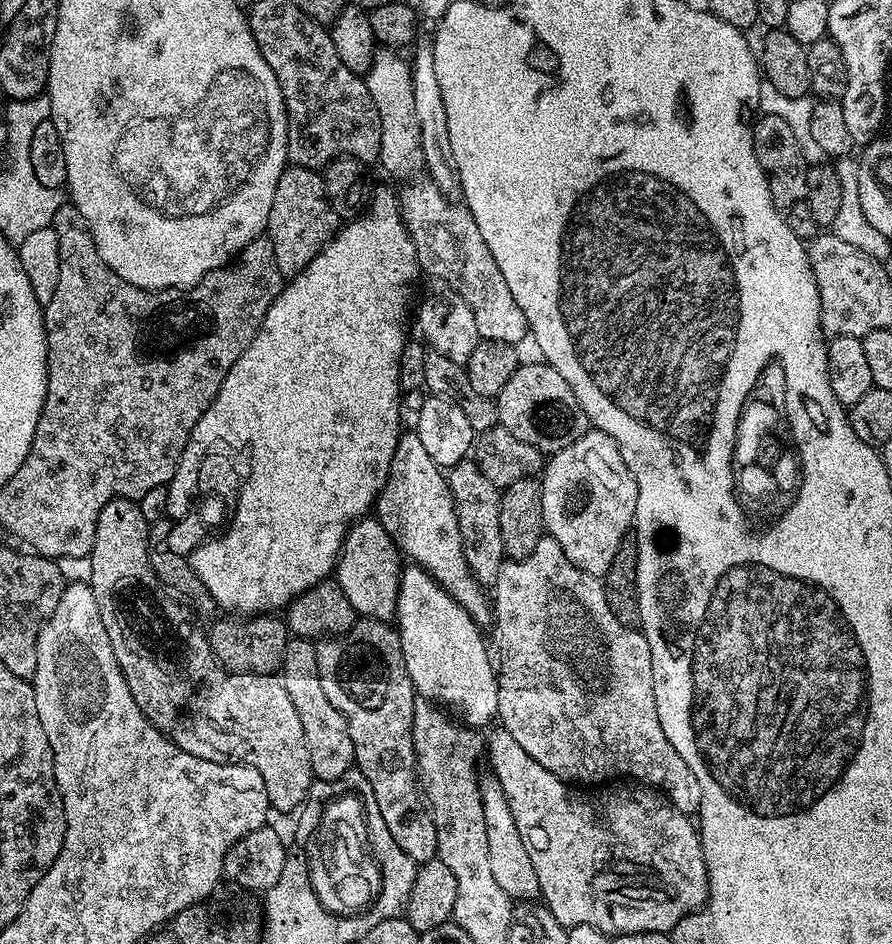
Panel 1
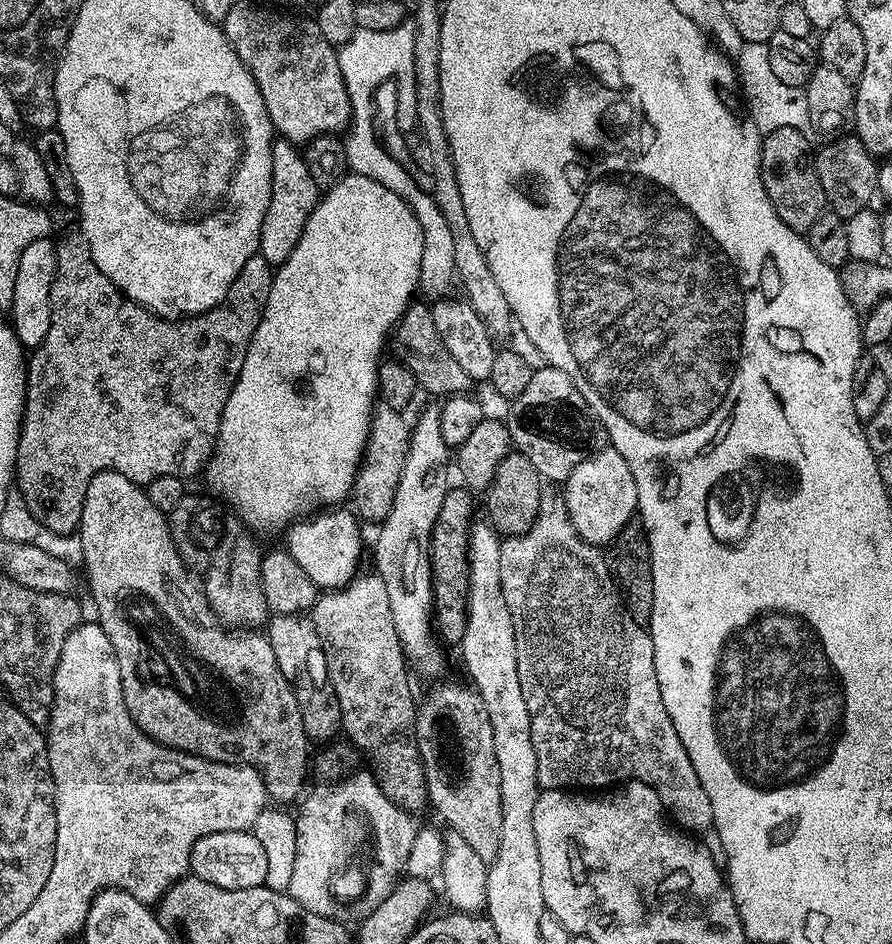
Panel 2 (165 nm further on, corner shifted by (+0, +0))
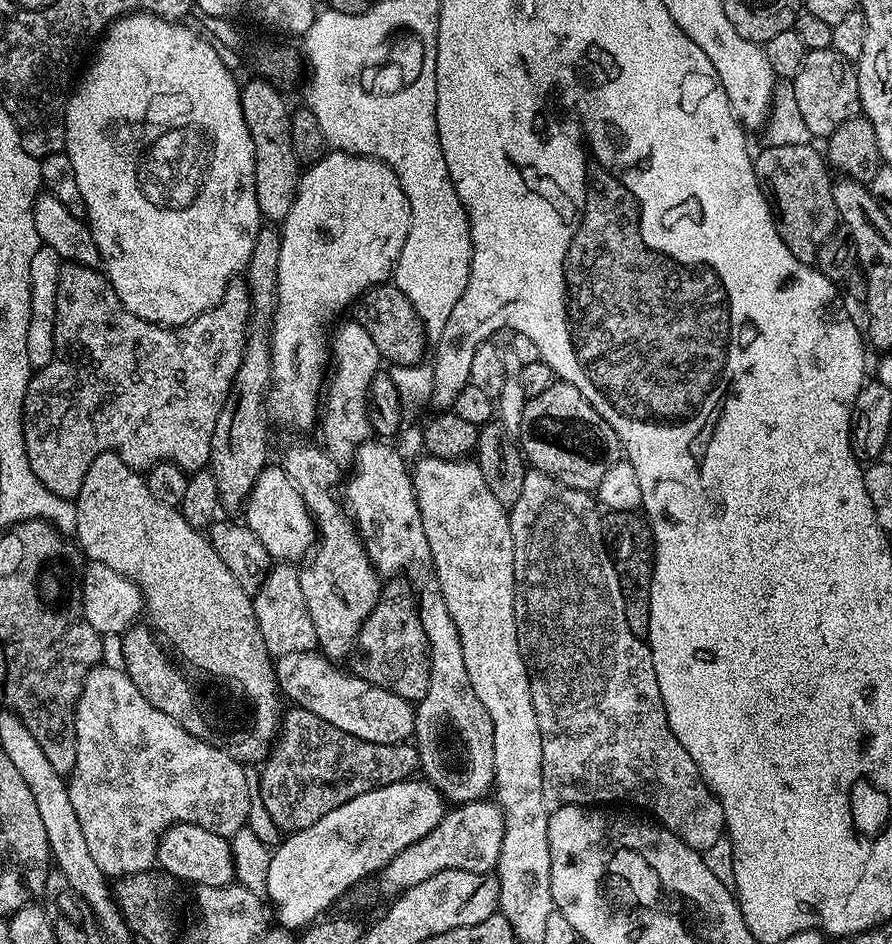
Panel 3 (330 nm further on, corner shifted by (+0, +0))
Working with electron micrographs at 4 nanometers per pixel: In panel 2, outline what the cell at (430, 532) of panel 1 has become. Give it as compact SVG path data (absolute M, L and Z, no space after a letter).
M377 403L372 409L368 445L364 448L360 469L356 471L356 481L350 497L351 507L361 521L382 522L388 517L388 512L392 509L394 490L398 490L398 478L402 474L402 466L406 458L409 431L398 410L390 410L390 406L382 403Z

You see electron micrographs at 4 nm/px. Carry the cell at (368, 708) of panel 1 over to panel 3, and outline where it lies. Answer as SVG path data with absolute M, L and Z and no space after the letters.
M300 440L297 444L286 445L282 467L294 482L298 494L302 494L302 502L306 502L318 537L314 551L303 565L305 568L299 569L302 598L306 598L310 622L314 622L319 651L329 660L340 662L343 656L345 659L351 653L364 619L380 601L382 580L369 562L355 523L338 495L342 484L341 465L319 443L316 444Z

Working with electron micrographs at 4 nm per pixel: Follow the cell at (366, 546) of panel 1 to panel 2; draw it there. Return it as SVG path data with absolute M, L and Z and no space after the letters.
M336 506L331 510L317 511L307 518L297 519L286 532L286 537L288 536L286 551L294 558L294 562L298 562L298 566L302 566L302 570L306 570L306 575L310 578L310 582L314 582L317 589L320 590L344 588L361 571L360 555L363 552L365 555L366 552L366 544L364 548L364 540L360 537L362 524L355 511L345 508L344 506Z

